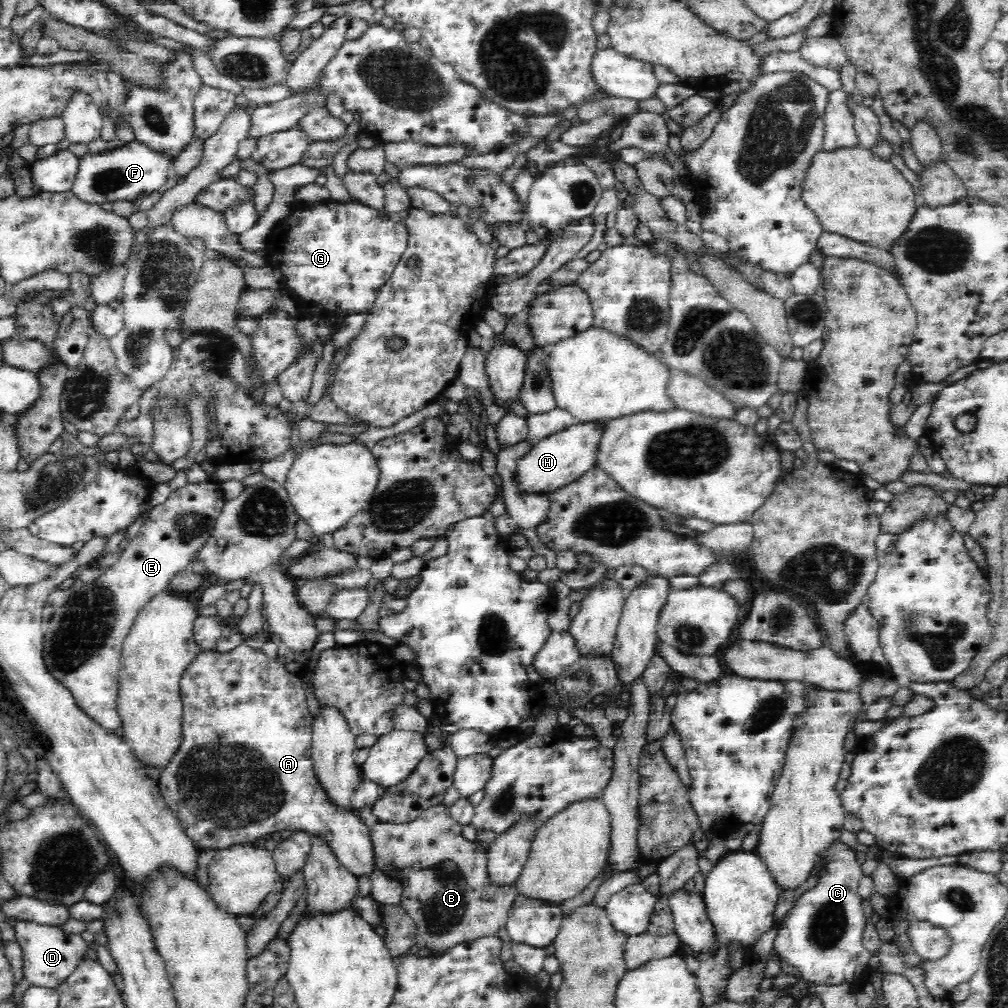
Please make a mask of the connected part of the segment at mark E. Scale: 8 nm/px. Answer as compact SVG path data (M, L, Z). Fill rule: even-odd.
M212 480L174 488L162 504L151 509L126 548L119 549L116 562L94 582L83 583L61 608L55 608L45 633L44 659L48 669L72 689L78 705L108 731L123 726L116 702L124 637L140 606L152 594L168 590L172 578L198 558L204 544L212 538L224 501L220 484Z

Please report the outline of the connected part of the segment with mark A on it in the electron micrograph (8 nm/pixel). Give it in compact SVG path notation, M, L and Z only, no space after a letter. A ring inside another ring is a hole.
M245 643L240 644L240 646L229 653L219 653L213 650L198 654L188 668L184 670L179 682L182 703L182 733L178 748L172 753L170 760L162 768L161 776L158 780L159 793L163 796L166 806L178 819L186 836L199 848L218 850L232 845L254 844L256 839L264 840L274 834L274 832L290 829L293 832L305 832L312 840L323 842L332 851L332 854L335 854L339 863L346 866L356 876L360 873L366 873L369 876L372 864L375 862L368 827L362 822L358 812L354 811L352 807L346 807L346 805L334 802L334 799L330 797L328 791L320 783L320 779L316 777L311 749L313 717L310 708L308 708L304 688L305 684L302 678L297 674L288 672L282 662L268 658L268 656L263 654L262 650L249 648Z

